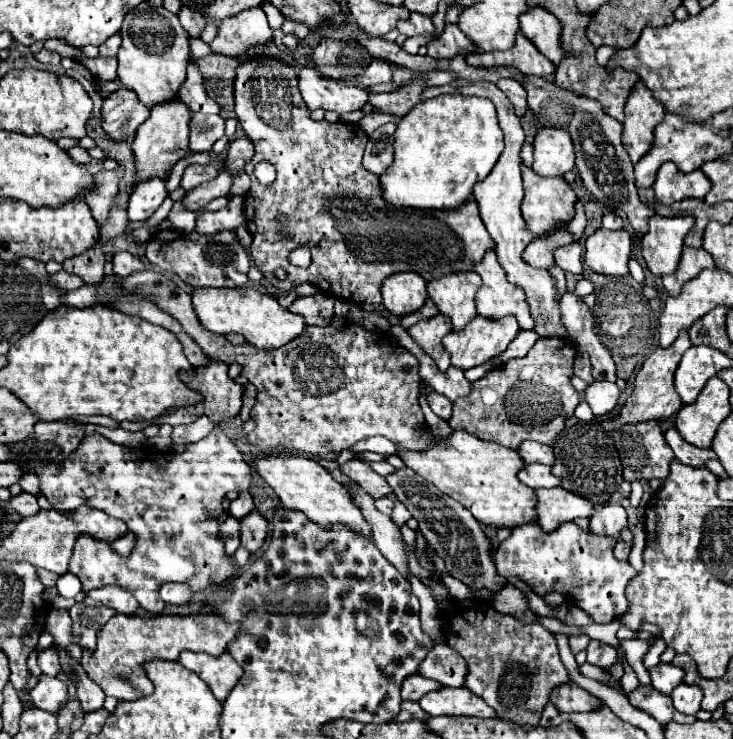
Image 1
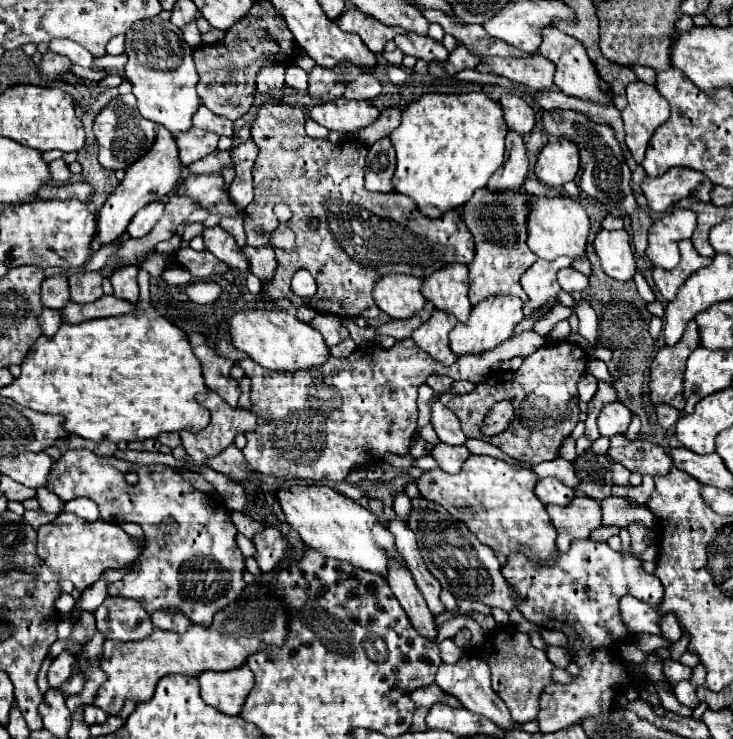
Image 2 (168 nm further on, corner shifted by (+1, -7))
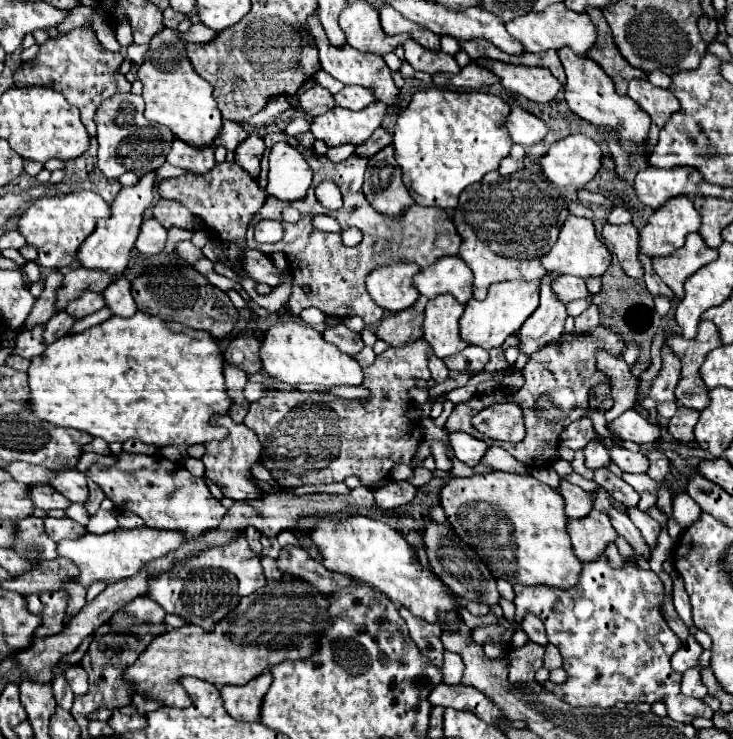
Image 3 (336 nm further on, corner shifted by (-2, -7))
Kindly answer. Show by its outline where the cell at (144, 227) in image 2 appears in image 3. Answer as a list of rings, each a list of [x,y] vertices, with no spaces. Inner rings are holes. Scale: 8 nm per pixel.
[[[152,218],[142,222],[142,228],[136,240],[138,252],[152,256],[152,254],[160,254],[164,246],[166,246],[166,228],[158,224],[158,220],[152,220]]]

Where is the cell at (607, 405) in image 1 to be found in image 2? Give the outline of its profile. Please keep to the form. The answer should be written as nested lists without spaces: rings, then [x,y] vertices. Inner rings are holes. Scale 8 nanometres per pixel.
[[[609,402],[601,408],[601,414],[597,418],[599,434],[601,436],[613,436],[613,434],[623,434],[631,422],[631,412],[619,402]]]

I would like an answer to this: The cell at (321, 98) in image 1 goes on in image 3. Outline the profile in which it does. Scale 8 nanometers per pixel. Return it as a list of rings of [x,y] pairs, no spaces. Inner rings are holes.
[[[370,104],[368,108],[354,112],[346,108],[332,108],[324,116],[312,120],[310,132],[316,140],[322,140],[328,148],[340,144],[364,144],[376,128],[380,128],[382,118],[386,116],[386,104]]]

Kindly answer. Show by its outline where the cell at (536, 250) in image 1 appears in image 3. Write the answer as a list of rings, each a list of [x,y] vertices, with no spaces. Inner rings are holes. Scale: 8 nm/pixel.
[[[552,276],[542,278],[542,290],[540,290],[540,306],[536,312],[524,322],[524,328],[520,328],[520,352],[526,356],[532,356],[534,352],[542,350],[550,342],[562,336],[564,332],[564,320],[566,320],[566,306],[556,300],[550,292]]]

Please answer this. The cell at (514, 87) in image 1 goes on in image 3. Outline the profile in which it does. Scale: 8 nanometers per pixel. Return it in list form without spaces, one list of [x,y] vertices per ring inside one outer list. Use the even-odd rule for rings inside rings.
[[[512,108],[508,122],[506,122],[506,128],[510,132],[512,142],[520,144],[520,146],[538,144],[544,140],[546,132],[548,132],[546,124],[540,118],[536,118],[534,114],[530,114],[522,108]]]

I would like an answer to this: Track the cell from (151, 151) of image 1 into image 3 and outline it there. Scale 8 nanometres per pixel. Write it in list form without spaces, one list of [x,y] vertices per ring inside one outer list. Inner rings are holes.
[[[144,174],[140,178],[140,182],[132,188],[122,188],[120,194],[116,196],[114,204],[112,204],[112,216],[108,220],[100,220],[100,224],[96,226],[96,232],[92,236],[88,236],[88,240],[84,240],[84,244],[78,248],[78,262],[80,266],[88,268],[88,270],[102,270],[108,272],[112,276],[120,276],[130,260],[130,250],[136,242],[136,236],[140,232],[140,224],[142,224],[142,214],[146,208],[150,208],[154,204],[154,184],[156,182],[156,174]]]

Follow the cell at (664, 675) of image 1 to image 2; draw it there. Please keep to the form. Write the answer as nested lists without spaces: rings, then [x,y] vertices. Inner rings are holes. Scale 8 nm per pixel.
[[[665,660],[663,662],[663,676],[669,684],[677,684],[681,680],[689,680],[691,676],[691,668],[685,668],[683,664],[679,664],[677,660]]]

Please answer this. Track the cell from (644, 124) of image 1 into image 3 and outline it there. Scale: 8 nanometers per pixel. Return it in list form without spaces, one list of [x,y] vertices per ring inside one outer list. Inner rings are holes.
[[[632,80],[630,88],[628,88],[628,96],[644,110],[650,114],[652,118],[652,126],[650,126],[650,134],[648,134],[648,148],[656,146],[658,140],[658,132],[664,128],[664,124],[668,122],[668,118],[680,110],[680,104],[676,100],[676,96],[666,90],[666,88],[658,88],[648,80]]]

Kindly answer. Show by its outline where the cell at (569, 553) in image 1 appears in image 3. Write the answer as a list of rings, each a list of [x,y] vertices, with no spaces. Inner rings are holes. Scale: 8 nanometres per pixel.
[[[600,556],[596,564],[584,564],[580,584],[570,590],[558,590],[558,588],[528,588],[528,586],[514,586],[514,606],[516,606],[516,624],[522,622],[522,618],[532,612],[536,614],[544,626],[548,642],[554,644],[564,660],[564,670],[568,674],[568,680],[564,684],[552,684],[546,682],[544,686],[562,698],[566,704],[572,706],[602,706],[610,708],[618,700],[622,702],[664,702],[668,716],[676,722],[692,722],[698,716],[712,718],[714,710],[704,704],[704,700],[688,698],[680,692],[680,674],[672,670],[670,658],[680,648],[682,640],[668,628],[664,616],[662,616],[662,600],[664,600],[664,588],[660,578],[652,570],[642,570],[634,564],[624,564],[622,570],[610,568],[606,556]]]

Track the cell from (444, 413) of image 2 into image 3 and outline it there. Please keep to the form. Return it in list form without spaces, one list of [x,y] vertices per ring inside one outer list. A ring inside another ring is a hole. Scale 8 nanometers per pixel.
[[[450,432],[450,444],[452,444],[452,450],[454,450],[456,458],[470,468],[480,464],[480,460],[484,458],[484,454],[488,450],[486,442],[474,438],[466,432]]]

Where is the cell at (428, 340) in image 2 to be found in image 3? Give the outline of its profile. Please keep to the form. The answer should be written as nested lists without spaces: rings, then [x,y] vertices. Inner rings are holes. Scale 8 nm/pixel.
[[[450,294],[428,300],[424,312],[424,340],[432,346],[438,358],[458,354],[468,346],[468,342],[462,340],[458,328],[458,320],[464,308],[466,306]]]

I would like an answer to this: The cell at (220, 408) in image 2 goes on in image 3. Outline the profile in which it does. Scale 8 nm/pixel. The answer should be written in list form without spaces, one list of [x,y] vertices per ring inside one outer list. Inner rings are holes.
[[[218,416],[214,420],[214,424],[228,428],[230,434],[224,442],[208,442],[206,444],[206,454],[202,456],[202,462],[206,466],[206,476],[222,488],[226,498],[232,498],[232,500],[258,500],[258,498],[262,498],[264,492],[260,490],[260,486],[254,482],[254,476],[252,476],[252,464],[256,464],[262,454],[262,444],[258,442],[258,436],[248,426],[234,424],[230,416]]]

